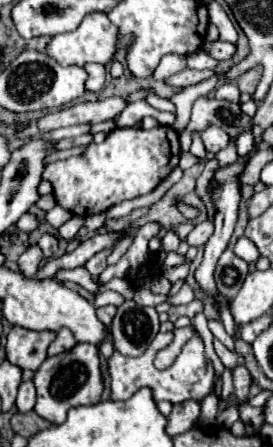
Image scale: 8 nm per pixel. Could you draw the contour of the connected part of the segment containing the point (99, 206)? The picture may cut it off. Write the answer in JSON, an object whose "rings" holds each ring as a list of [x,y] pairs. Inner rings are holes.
{"rings":[[[156,126],[152,130],[142,130],[142,128],[116,128],[112,130],[102,142],[92,142],[88,146],[88,152],[84,156],[72,156],[68,160],[58,160],[46,166],[42,178],[48,180],[54,186],[54,198],[56,202],[70,210],[76,216],[92,216],[106,212],[110,206],[130,200],[136,196],[144,196],[152,192],[180,162],[180,140],[178,132],[170,126]]]}

